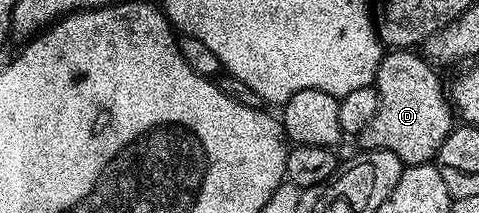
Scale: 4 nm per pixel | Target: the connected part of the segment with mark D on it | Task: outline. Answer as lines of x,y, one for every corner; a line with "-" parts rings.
396,49
387,52
374,76
373,86
378,90
376,115
372,115
372,119
362,129
362,132
357,134
356,141
362,144
359,146
363,150
392,151
392,155
402,160
403,166
431,164
437,158
444,139
456,125
456,114
450,104
447,90
444,88
444,81
442,85
437,72
439,73
439,70
431,62
410,49

